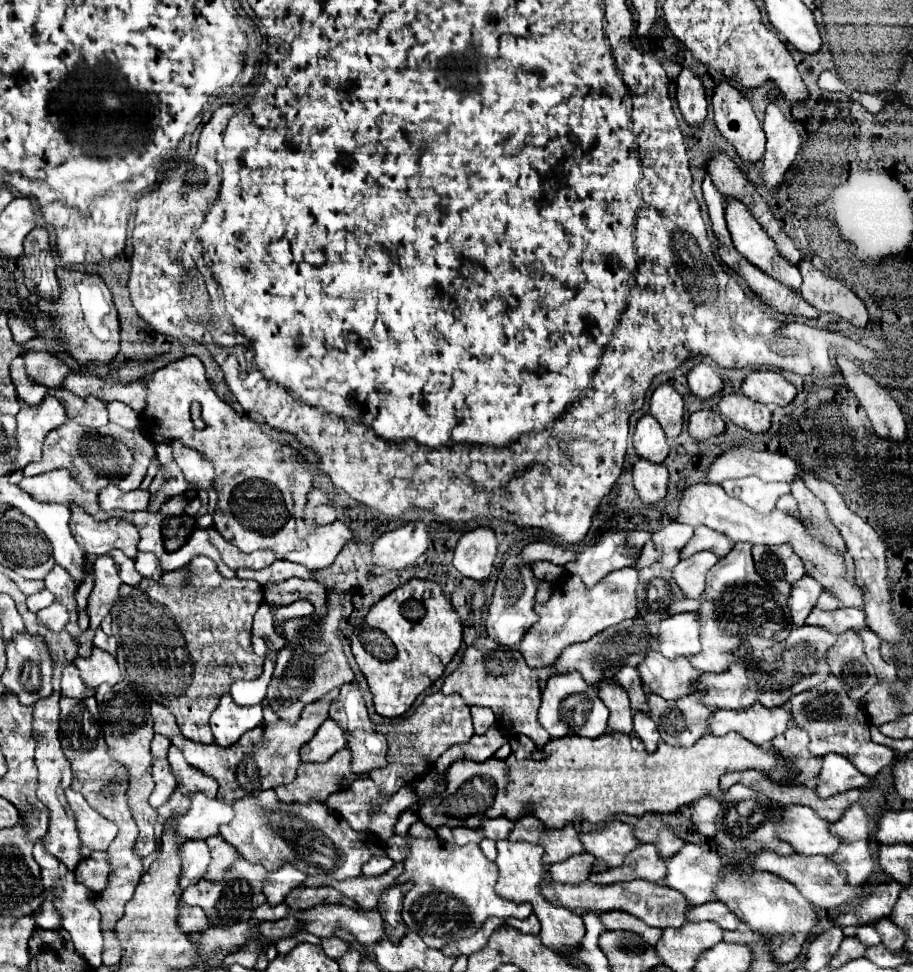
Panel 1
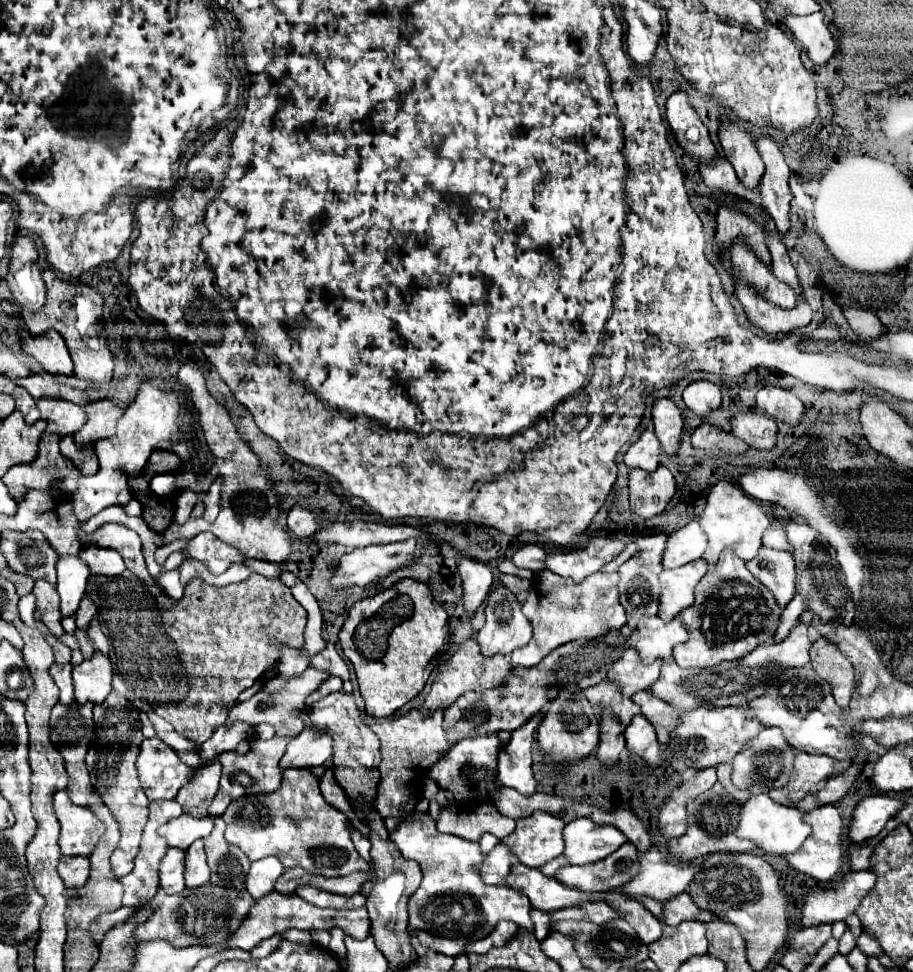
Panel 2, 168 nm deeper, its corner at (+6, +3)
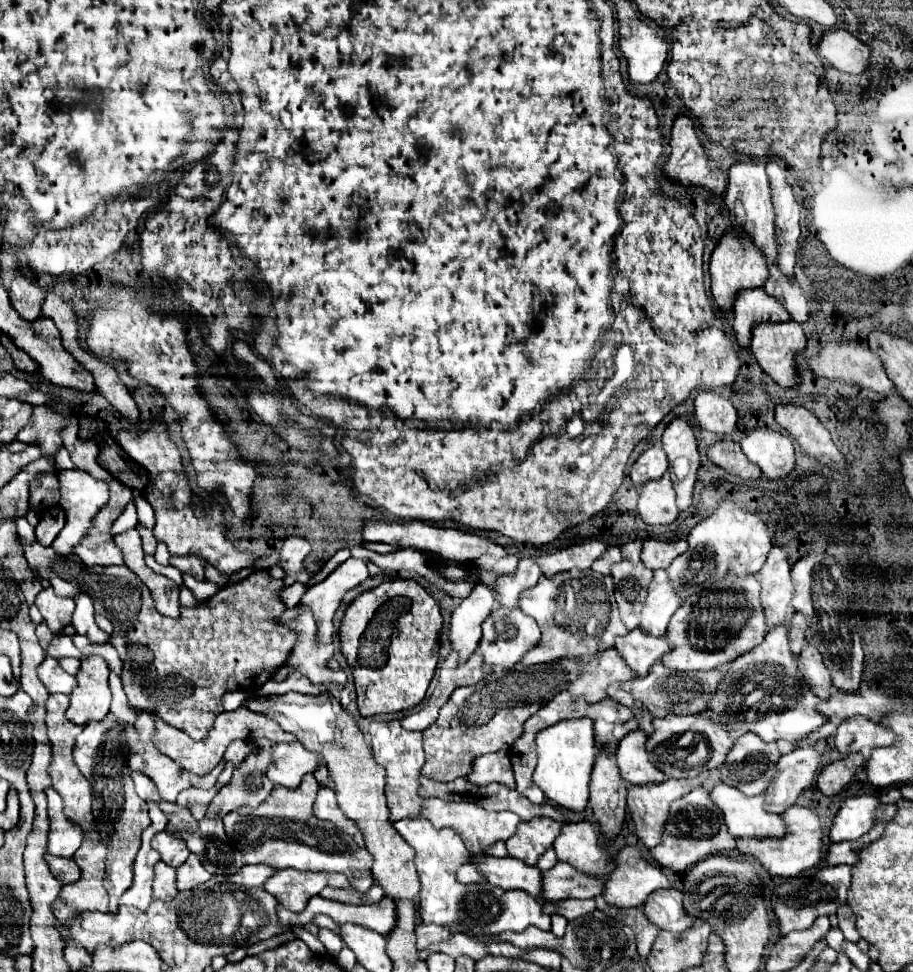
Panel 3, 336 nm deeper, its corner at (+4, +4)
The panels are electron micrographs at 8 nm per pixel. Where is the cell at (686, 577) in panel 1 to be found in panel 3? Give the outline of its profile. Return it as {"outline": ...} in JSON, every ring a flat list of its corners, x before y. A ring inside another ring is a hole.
{"outline":[[654,570,654,578,648,588,646,604,640,618,640,628,646,632,660,636,666,634,668,620,680,608,682,598,678,596,676,588,672,586,666,570]]}

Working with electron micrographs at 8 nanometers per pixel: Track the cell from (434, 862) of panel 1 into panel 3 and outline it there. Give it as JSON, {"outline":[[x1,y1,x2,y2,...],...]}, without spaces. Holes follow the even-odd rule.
{"outline":[[422,814,394,822,394,828,402,834,402,838,416,850,416,868,422,882,420,892,420,918,424,924,440,924,440,926,464,926,472,936,496,936,500,932,524,932,528,926,536,926,540,930,550,930,550,916,542,912,542,906,528,896,528,892,520,890,502,890,488,882,482,884,460,884,456,880,456,870,466,860,470,860,470,852,464,846,460,834,452,828,436,830,432,822,428,822]]}

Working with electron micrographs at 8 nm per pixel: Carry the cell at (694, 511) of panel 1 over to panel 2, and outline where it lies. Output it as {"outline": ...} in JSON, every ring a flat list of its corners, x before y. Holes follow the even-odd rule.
{"outline":[[772,525,766,533,764,533,764,545,778,549,778,551,792,551,786,535,784,535,784,527,782,525]]}

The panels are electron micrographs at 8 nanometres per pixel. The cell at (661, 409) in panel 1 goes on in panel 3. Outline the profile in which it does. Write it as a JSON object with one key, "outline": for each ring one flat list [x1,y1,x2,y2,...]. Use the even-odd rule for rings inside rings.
{"outline":[[674,418,666,426,662,434,662,448,668,456,668,474,674,482,678,508,686,510,692,502,692,488,696,482,696,470,700,466,700,454,694,432,684,418]]}

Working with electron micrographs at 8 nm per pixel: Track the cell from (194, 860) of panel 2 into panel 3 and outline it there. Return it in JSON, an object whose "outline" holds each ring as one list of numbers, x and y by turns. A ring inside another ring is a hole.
{"outline":[[190,854,188,860,176,868,176,872,178,872,178,880,176,880,178,890,192,890,198,884,204,884,206,880,210,880,210,876,212,876,202,866,202,862,200,862,200,858,196,854]]}

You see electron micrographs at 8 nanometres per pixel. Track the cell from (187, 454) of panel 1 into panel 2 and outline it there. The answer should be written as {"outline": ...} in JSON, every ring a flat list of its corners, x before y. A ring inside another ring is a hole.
{"outline":[[170,475,170,477,154,477,152,481,150,481,150,489,156,493,156,495,160,495,160,497,164,497,170,489,172,489,172,485,174,485,174,477]]}

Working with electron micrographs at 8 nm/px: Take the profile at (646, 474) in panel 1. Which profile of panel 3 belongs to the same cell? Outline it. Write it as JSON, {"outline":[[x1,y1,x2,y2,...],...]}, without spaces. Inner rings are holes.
{"outline":[[668,474,640,488,638,512,646,524,670,524,676,520,676,492]]}

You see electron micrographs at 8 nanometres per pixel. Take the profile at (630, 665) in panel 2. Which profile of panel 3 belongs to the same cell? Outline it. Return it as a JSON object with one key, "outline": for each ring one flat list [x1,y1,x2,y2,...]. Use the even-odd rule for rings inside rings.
{"outline":[[608,648,602,654,588,660,582,668,582,676,568,686,572,696,586,696,586,700,600,702,606,698,606,690,614,682,628,682,634,678,634,672,624,664,616,648]]}

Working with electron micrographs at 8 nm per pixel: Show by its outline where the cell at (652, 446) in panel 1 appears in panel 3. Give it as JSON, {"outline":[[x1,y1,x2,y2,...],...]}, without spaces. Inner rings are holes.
{"outline":[[650,446,646,452,642,452,638,456,638,460,632,464,630,470,630,478,636,486,642,486,648,480,656,480,662,478,668,470,668,460,662,448,658,446]]}

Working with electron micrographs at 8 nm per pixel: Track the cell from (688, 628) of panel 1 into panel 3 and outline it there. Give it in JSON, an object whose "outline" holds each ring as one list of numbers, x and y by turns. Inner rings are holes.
{"outline":[[634,628,626,636,616,638,614,646,620,650,636,676,646,676,646,670,670,648,668,636,648,636,648,632,640,628]]}

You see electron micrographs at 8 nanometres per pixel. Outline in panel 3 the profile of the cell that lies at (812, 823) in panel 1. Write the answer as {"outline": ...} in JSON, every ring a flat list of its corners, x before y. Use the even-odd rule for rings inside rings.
{"outline":[[726,784,714,786,714,790,710,790,710,796,712,796,714,804,724,812,724,820,726,820,728,832,732,836,736,836,736,838,780,838,780,836,786,836,786,824,784,824,782,816,766,810,764,796,748,798,742,792,738,792,736,788,726,786]]}

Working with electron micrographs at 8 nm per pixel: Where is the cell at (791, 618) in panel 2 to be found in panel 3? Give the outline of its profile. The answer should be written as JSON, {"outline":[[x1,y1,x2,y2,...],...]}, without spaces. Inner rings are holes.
{"outline":[[780,624,772,628,760,646,728,664,728,674,710,702,710,718,724,724,734,734,756,732,764,742,798,742,806,734,816,732,828,722,828,718,818,714,816,706,822,700,808,688,808,682,800,676,796,662,798,658,788,646,788,626],[750,688,754,690,750,692]]}

